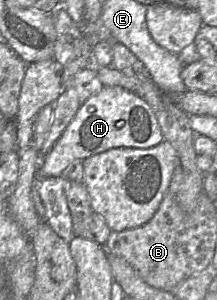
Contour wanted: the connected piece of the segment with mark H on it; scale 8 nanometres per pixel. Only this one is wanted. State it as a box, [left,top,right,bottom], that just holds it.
[38,86,164,179]

